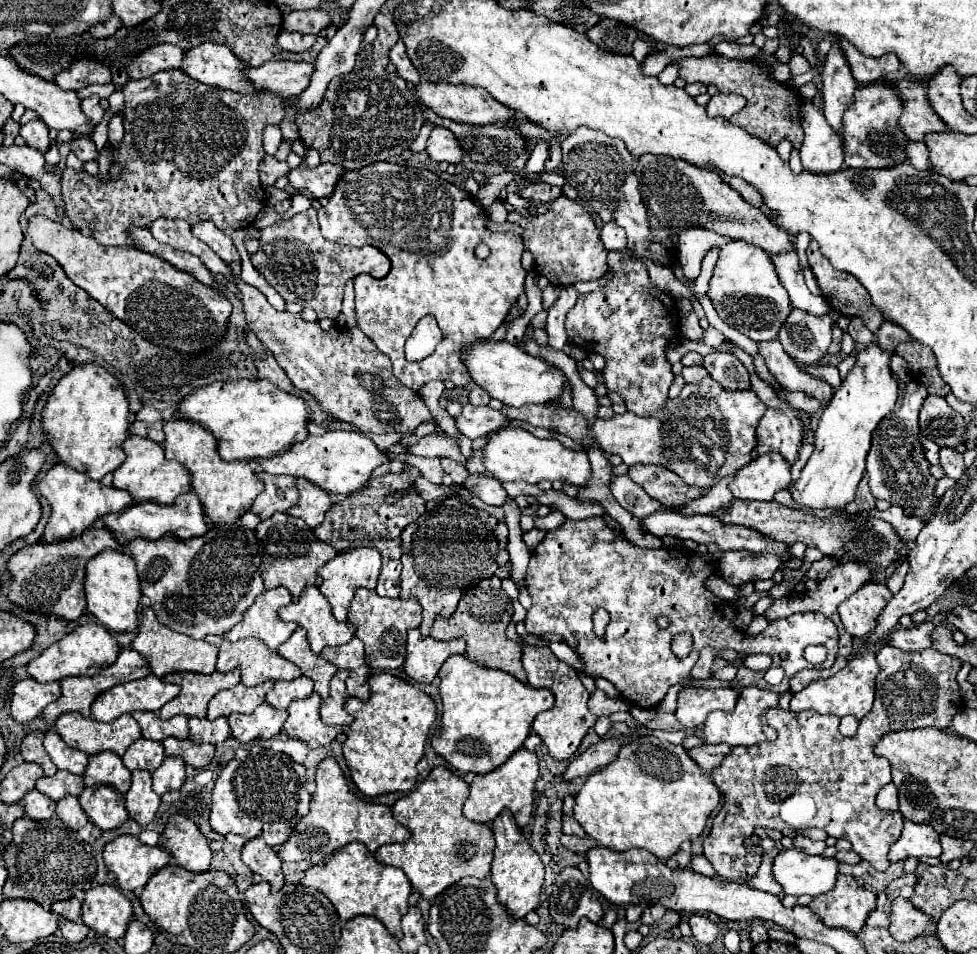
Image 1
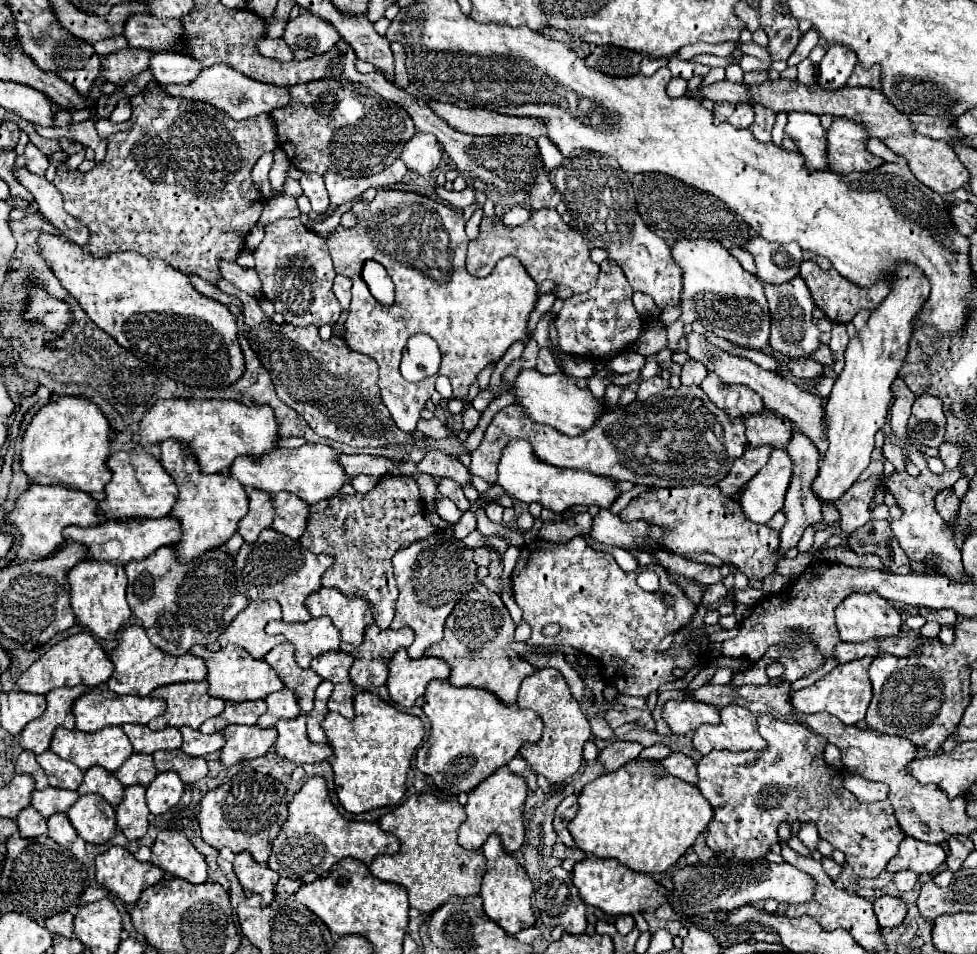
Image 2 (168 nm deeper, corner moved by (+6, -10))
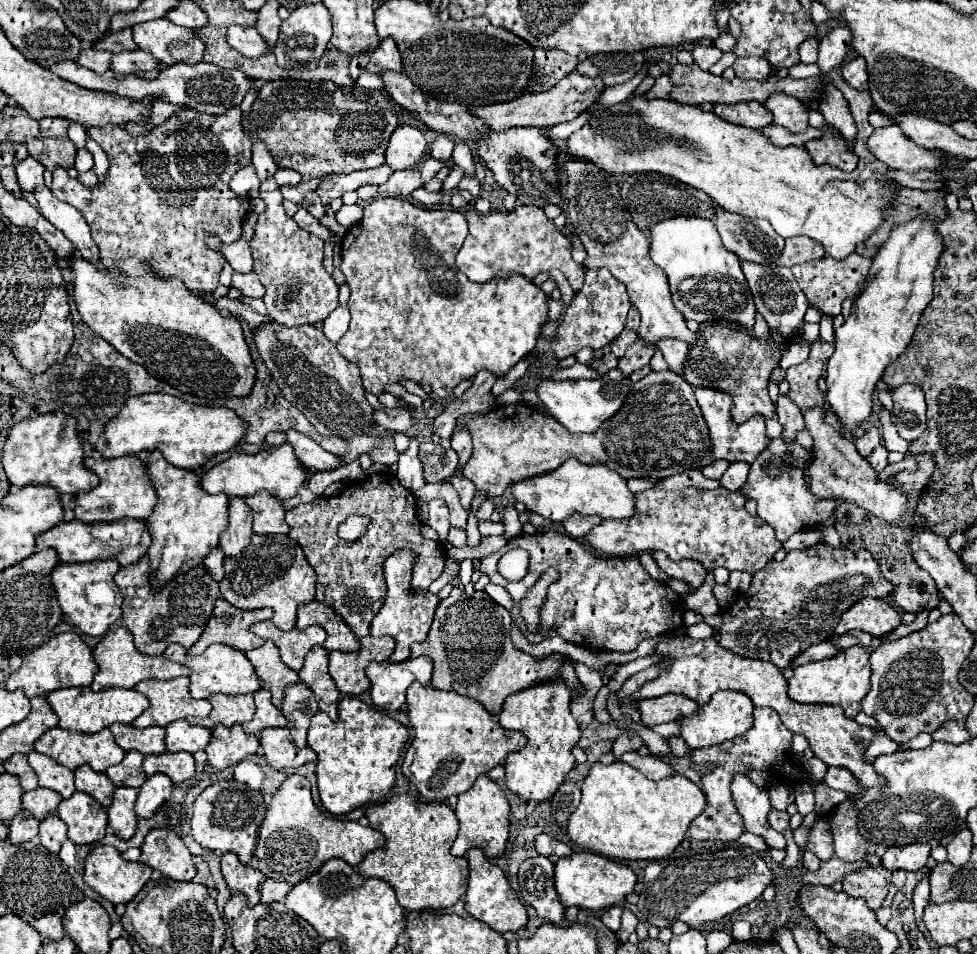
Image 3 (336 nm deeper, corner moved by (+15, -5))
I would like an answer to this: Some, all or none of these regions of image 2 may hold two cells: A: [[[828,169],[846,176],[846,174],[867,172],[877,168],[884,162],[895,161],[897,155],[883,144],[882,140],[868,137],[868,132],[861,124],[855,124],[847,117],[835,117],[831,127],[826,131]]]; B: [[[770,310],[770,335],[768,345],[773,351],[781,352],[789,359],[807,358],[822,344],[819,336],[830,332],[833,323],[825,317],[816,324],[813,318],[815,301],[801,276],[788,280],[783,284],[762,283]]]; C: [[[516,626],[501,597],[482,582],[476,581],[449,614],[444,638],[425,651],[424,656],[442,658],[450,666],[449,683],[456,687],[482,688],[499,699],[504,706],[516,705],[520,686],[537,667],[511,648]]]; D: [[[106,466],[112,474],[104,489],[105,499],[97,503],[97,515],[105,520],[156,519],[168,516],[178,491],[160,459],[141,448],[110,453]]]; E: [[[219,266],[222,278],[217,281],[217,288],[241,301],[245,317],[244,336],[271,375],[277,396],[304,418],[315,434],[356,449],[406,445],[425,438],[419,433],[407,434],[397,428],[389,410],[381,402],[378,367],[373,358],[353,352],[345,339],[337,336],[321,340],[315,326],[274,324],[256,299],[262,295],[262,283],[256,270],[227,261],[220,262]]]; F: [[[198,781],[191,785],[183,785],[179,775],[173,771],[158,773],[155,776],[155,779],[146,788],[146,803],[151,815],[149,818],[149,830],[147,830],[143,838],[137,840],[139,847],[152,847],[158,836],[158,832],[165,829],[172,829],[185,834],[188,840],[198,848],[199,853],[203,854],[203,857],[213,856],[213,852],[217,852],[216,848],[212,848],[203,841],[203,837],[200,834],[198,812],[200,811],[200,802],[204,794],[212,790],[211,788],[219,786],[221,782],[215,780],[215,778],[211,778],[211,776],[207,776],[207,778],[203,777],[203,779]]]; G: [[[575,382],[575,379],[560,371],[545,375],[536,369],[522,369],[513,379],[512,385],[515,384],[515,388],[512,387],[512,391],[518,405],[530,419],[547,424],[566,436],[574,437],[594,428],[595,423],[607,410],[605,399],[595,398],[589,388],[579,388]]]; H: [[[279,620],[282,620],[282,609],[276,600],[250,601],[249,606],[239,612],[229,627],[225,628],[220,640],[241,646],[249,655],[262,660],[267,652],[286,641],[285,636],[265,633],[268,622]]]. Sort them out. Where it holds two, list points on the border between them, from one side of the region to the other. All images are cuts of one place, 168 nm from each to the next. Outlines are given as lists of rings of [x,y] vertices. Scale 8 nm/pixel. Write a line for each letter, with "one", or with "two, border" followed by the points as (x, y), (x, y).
A: two, border (868, 137), (865, 141), (866, 148), (884, 161)
B: one
C: one
D: one
E: two, border (222, 277), (234, 286), (256, 297)
F: two, border (184, 785), (182, 794), (176, 803), (163, 813), (151, 815)
G: one
H: one

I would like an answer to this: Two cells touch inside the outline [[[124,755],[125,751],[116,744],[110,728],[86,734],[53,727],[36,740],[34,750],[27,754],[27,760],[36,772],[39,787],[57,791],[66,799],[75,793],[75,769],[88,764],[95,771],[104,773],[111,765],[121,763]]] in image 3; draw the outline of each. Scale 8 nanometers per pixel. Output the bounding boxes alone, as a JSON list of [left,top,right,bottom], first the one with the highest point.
[[34,727,125,772],[27,750,75,799]]

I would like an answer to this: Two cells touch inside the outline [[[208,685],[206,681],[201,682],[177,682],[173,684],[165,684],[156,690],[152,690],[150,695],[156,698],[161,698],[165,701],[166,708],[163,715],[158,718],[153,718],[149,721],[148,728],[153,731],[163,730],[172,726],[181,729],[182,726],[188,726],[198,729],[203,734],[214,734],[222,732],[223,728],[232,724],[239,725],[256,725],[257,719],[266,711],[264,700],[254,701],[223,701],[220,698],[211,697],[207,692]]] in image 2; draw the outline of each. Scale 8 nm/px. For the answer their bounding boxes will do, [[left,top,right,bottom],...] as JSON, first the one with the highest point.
[[146,681,225,731],[198,700,266,734]]

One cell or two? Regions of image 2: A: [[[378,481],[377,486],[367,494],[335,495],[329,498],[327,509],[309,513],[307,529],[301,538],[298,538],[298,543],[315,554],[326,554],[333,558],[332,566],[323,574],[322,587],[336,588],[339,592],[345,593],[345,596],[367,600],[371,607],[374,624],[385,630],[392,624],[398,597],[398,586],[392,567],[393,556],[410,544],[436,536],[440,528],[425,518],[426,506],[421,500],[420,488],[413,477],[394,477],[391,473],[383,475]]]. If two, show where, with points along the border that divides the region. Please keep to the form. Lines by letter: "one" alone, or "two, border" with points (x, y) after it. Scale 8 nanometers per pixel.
A: one

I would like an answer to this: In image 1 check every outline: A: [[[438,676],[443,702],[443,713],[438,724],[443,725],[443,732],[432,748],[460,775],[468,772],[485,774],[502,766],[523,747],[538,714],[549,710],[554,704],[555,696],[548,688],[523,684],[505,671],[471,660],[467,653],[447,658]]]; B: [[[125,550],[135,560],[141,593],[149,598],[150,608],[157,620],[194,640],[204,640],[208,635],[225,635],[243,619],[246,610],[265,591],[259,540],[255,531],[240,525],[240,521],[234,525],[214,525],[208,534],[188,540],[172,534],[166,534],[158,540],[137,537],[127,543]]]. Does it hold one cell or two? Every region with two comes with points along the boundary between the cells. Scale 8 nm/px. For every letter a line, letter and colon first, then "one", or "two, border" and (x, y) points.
A: one
B: one

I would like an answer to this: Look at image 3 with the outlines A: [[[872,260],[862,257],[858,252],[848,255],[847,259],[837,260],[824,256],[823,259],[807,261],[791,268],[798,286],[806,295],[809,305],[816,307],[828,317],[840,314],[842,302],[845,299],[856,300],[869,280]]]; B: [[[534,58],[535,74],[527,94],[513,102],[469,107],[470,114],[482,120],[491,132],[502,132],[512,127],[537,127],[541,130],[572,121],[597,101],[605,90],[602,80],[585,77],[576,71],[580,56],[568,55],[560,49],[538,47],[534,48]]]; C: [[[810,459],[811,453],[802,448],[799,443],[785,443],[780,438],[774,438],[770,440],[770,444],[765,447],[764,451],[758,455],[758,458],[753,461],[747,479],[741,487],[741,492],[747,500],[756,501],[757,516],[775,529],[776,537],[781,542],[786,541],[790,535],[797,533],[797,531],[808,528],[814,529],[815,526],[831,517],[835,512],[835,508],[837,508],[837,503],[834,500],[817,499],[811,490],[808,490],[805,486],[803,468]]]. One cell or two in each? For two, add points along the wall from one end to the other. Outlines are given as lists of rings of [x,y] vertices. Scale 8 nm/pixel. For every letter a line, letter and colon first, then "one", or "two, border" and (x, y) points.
A: one
B: two, border (575, 70), (573, 69), (546, 90), (528, 92)
C: one

